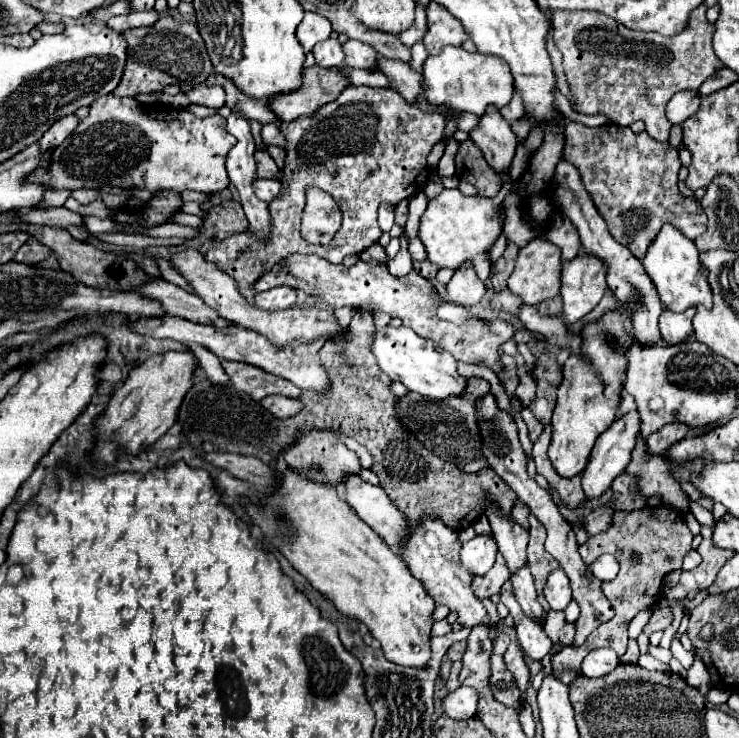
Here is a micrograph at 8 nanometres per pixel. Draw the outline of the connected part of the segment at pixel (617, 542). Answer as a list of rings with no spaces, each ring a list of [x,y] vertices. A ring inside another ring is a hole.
[[[659,504],[657,508],[645,506],[645,508],[633,510],[633,512],[615,512],[613,526],[607,532],[589,536],[589,540],[579,548],[585,564],[591,564],[605,552],[611,552],[617,558],[617,562],[621,564],[617,578],[603,584],[603,592],[611,600],[613,608],[617,608],[617,614],[609,622],[596,628],[581,648],[569,648],[569,646],[563,648],[551,660],[553,668],[561,668],[561,670],[579,668],[585,654],[595,648],[613,648],[619,656],[623,656],[627,650],[629,620],[637,612],[655,606],[663,598],[663,578],[667,572],[681,568],[685,554],[691,550],[691,540],[693,540],[693,534],[689,532],[683,514],[667,504]],[[633,554],[639,554],[637,564],[633,562]]]

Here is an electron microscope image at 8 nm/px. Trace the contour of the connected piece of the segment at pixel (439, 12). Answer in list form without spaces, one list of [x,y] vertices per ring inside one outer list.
[[[437,2],[427,4],[427,24],[429,30],[423,42],[429,54],[433,56],[437,56],[447,44],[461,46],[467,40],[467,32],[463,30],[463,24]]]

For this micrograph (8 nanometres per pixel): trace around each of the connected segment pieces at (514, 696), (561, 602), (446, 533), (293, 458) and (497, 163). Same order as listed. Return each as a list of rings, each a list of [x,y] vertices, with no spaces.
[[[491,656],[491,690],[493,690],[493,696],[505,704],[505,706],[513,706],[515,710],[521,708],[521,700],[523,700],[523,694],[519,692],[517,684],[515,684],[515,678],[513,674],[507,670],[505,662],[501,656]]]
[[[561,568],[553,570],[549,574],[549,580],[545,584],[545,598],[551,606],[551,610],[565,610],[567,604],[571,602],[571,588],[569,588],[569,578]]]
[[[425,518],[423,522],[419,522],[411,528],[409,540],[401,548],[401,556],[407,562],[411,574],[423,582],[425,590],[433,596],[437,606],[443,604],[443,606],[455,610],[459,614],[461,626],[475,628],[477,624],[485,624],[489,628],[491,642],[495,642],[499,636],[499,630],[495,624],[489,622],[487,610],[483,608],[481,600],[473,594],[473,590],[471,590],[471,578],[473,576],[469,574],[467,568],[461,568],[459,550],[461,550],[461,542],[459,542],[459,536],[455,530],[441,524],[441,520]]]
[[[321,430],[303,432],[303,436],[291,448],[285,450],[283,458],[291,470],[295,470],[297,474],[301,474],[307,480],[313,480],[317,484],[337,486],[337,484],[343,484],[349,476],[361,472],[361,462],[357,458],[357,454],[353,450],[349,450],[335,434],[325,432],[325,430],[323,432]]]
[[[489,108],[479,126],[469,134],[485,154],[485,160],[489,160],[489,166],[493,166],[499,176],[509,174],[509,166],[517,150],[517,136],[511,132],[509,122],[503,120],[499,110]]]

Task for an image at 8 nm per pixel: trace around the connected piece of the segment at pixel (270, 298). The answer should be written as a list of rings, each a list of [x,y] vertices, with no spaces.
[[[279,286],[267,292],[259,292],[255,296],[255,304],[265,310],[283,310],[283,308],[293,308],[297,298],[297,290],[289,286]]]

